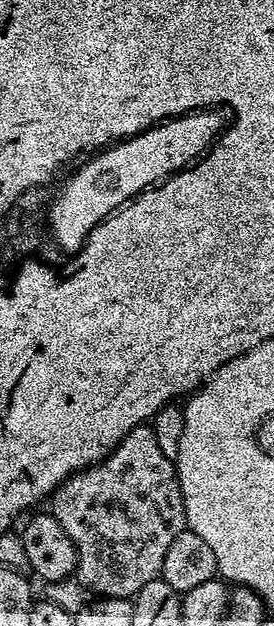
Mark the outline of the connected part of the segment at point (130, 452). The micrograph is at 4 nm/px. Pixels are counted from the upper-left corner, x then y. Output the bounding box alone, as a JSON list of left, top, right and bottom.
[51,425,187,599]

